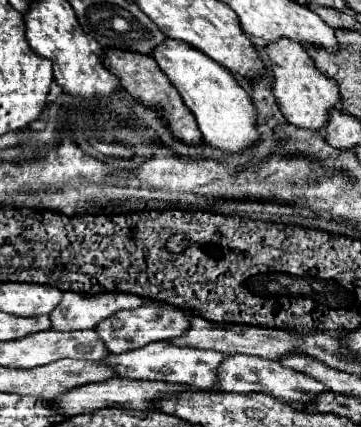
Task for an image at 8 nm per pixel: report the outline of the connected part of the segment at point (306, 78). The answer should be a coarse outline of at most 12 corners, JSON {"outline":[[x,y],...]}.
{"outline":[[293,40],[265,50],[287,122],[321,130],[337,82]]}

